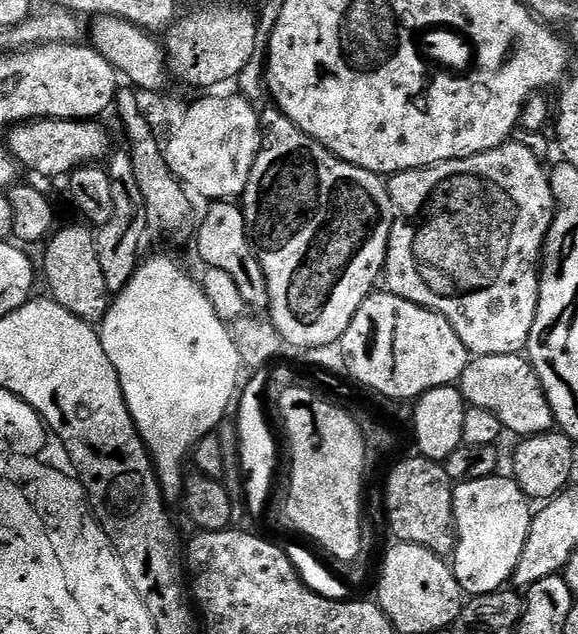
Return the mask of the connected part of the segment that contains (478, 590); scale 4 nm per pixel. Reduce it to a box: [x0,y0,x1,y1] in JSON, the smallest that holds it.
[451,475,534,597]

